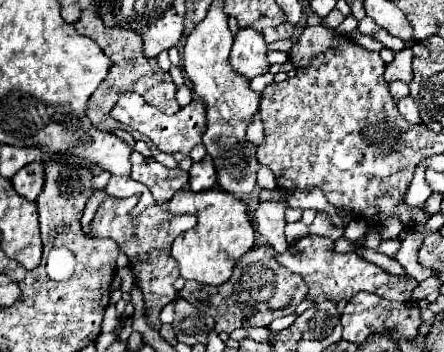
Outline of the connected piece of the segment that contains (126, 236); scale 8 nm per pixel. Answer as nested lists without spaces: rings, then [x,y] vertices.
[[[106,197],[100,203],[100,207],[96,209],[96,215],[92,221],[92,231],[94,231],[94,237],[114,239],[118,243],[120,251],[124,255],[128,255],[130,269],[134,271],[134,277],[136,277],[136,285],[144,295],[146,323],[158,331],[162,327],[160,317],[158,317],[160,311],[178,297],[174,291],[174,281],[180,277],[180,271],[178,271],[176,261],[172,261],[170,247],[172,247],[172,241],[180,233],[184,233],[196,225],[196,217],[172,215],[168,211],[168,201],[164,201],[164,203],[154,201],[154,205],[146,207],[140,215],[132,215],[130,211],[136,207],[136,203],[138,203],[138,197],[130,197],[130,199]]]

